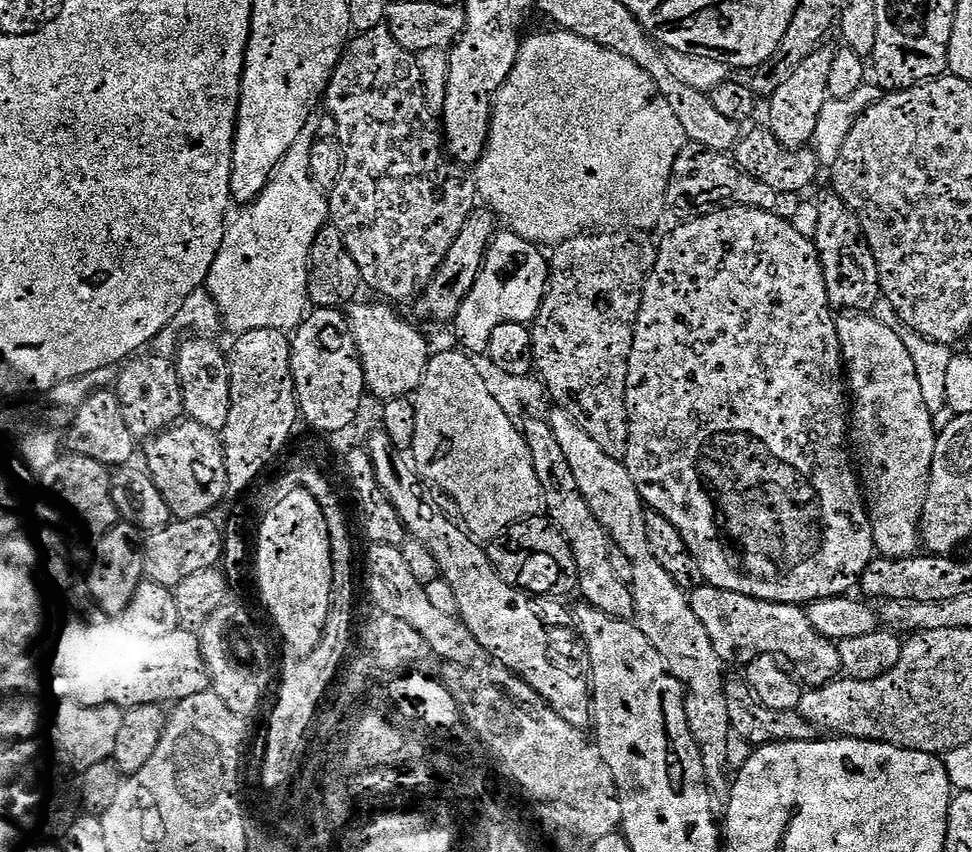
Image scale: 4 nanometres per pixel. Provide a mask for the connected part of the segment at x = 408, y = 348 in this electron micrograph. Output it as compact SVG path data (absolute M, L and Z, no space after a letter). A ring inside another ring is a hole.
M386 305L377 308L356 308L355 317L363 329L358 343L363 360L362 374L368 379L368 388L374 395L384 398L407 397L419 389L428 369L428 340L408 320ZM400 372L404 372L400 376Z

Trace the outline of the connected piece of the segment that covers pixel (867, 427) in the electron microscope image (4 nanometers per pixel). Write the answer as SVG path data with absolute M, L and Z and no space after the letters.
M848 314L845 315L845 320L839 321L838 327L840 329L840 346L844 353L844 359L847 364L846 372L850 377L850 388L856 396L860 399L860 409L855 409L854 416L860 419L860 432L864 435L864 448L868 451L868 464L873 468L872 476L876 479L876 497L873 498L872 504L870 500L870 523L872 525L872 533L874 534L874 542L876 543L876 551L881 557L911 557L913 553L921 547L922 544L922 529L921 529L921 512L924 511L924 502L928 498L930 489L930 482L928 479L933 479L934 473L932 471L932 463L935 458L936 441L938 435L938 428L932 425L932 412L928 409L928 404L924 401L924 388L920 385L920 376L916 373L916 366L918 360L913 352L907 348L905 344L905 337L896 333L894 329L887 328L880 320L875 320L872 314Z

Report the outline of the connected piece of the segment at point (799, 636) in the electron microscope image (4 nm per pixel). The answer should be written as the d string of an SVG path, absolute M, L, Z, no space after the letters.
M708 587L699 589L700 597L697 600L695 597L694 607L696 617L702 626L706 626L721 660L749 662L764 654L793 660L796 663L796 680L808 688L820 688L841 675L839 647L812 625L812 620L801 605L777 604L774 600L747 596L744 590Z

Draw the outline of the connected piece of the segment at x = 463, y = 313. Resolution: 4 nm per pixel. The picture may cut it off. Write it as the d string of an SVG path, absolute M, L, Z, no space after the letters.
M511 230L495 233L492 243L488 245L484 269L480 271L480 276L474 282L470 294L462 302L454 321L457 334L464 339L463 347L469 353L476 354L480 343L482 345L485 343L485 334L489 334L504 323L520 323L528 326L535 321L543 305L544 295L548 291L550 275L549 257L547 255L544 257L540 252L543 252L541 245L531 240L523 240Z

